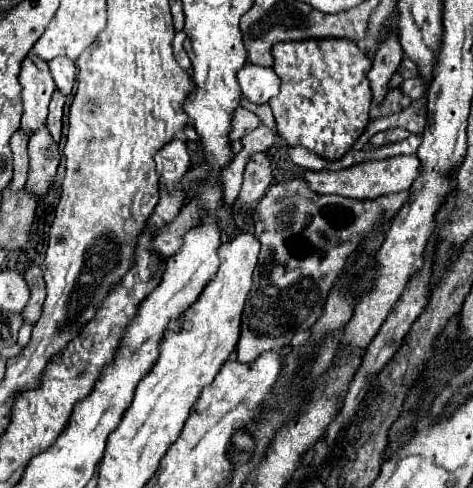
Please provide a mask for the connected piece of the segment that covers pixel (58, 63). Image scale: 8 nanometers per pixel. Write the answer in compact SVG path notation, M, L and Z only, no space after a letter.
M57 56L49 62L49 70L55 80L55 86L61 88L63 94L69 94L73 88L73 82L75 82L75 74L77 74L75 62L69 60L67 56Z

